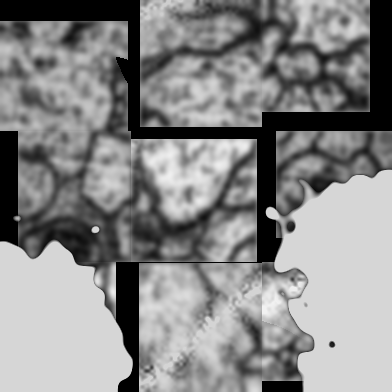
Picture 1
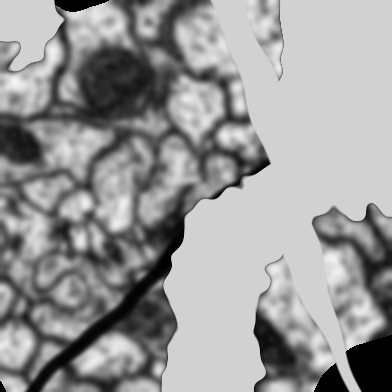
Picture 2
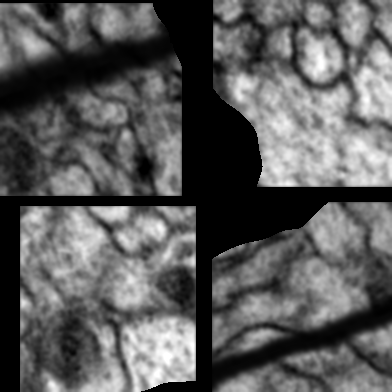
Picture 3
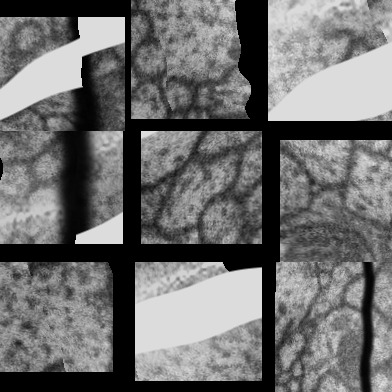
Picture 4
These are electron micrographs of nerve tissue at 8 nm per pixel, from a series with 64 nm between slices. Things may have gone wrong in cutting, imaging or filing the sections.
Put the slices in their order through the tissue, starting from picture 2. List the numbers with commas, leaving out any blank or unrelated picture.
2, 3, 4, 1

